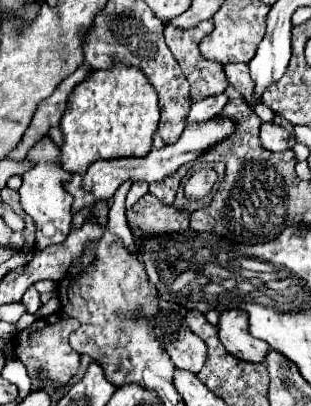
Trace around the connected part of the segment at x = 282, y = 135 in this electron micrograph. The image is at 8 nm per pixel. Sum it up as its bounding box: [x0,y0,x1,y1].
[259,123,295,151]

